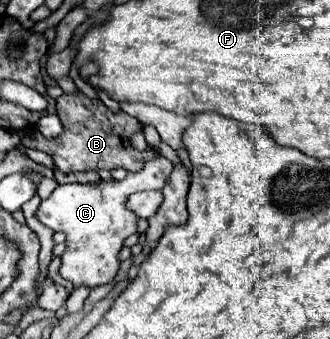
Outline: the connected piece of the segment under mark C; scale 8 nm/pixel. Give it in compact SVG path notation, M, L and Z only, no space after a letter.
M157 154L147 160L141 172L127 174L123 180L99 180L97 184L63 184L53 190L53 194L43 200L37 208L37 218L51 230L61 230L67 236L67 250L61 256L59 274L75 288L79 286L101 286L109 284L117 270L117 254L123 246L123 240L135 234L137 216L125 208L125 200L131 192L139 190L157 190L165 184L173 164Z

